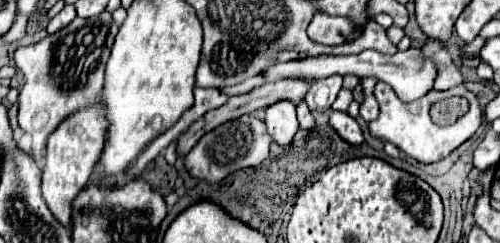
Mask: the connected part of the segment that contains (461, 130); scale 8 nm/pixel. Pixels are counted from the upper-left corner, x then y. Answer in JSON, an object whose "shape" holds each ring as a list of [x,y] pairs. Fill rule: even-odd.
{"shape":[[[380,80],[374,86],[374,96],[380,102],[380,116],[378,116],[378,120],[370,122],[370,132],[378,138],[384,138],[384,140],[396,144],[402,152],[416,158],[418,162],[438,162],[438,160],[446,158],[454,148],[458,148],[462,142],[466,142],[482,123],[482,110],[478,99],[475,94],[468,92],[464,85],[456,86],[452,90],[442,90],[442,92],[430,90],[426,96],[422,96],[414,102],[402,102],[392,92],[392,88],[388,84],[382,84],[382,80]],[[450,96],[466,96],[470,100],[470,110],[464,116],[460,116],[452,126],[438,126],[432,122],[428,110],[434,102],[450,98]]]}

